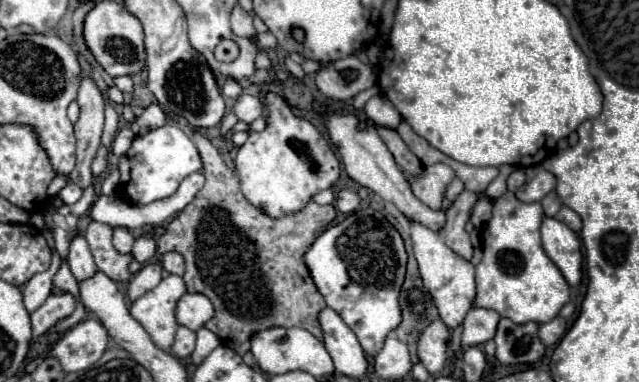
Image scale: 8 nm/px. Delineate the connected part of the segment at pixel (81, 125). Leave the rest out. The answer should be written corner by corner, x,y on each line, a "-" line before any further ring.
91,77
81,79
77,103
81,107
79,121
75,123
77,137
77,167
71,173
71,181
81,189
91,185
91,161
101,143
103,133
103,107
105,101
97,83

